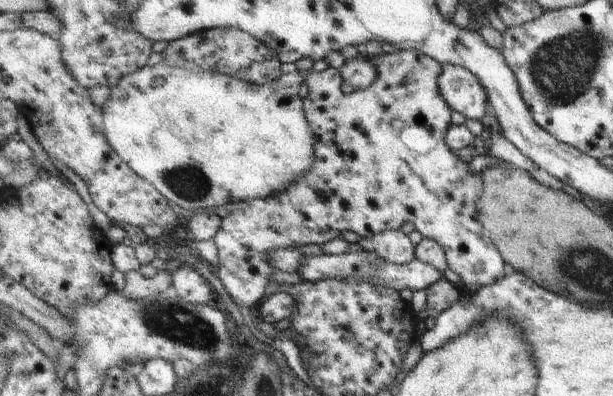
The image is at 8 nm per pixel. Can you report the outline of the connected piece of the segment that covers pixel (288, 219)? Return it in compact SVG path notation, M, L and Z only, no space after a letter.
M399 49L393 54L383 53L372 58L379 64L377 80L369 88L355 89L351 94L341 90L343 79L340 70L329 67L322 72L309 70L306 73L305 118L316 137L313 168L296 184L289 184L284 194L277 192L269 198L229 204L231 210L222 218L221 230L214 239L219 258L215 279L226 299L232 299L232 305L247 309L261 305L272 282L271 274L276 270L269 262L269 254L274 254L279 248L324 245L330 240L341 239L345 231L352 231L362 238L373 238L379 232L400 230L405 222L411 222L423 238L435 240L445 250L449 269L469 286L493 286L511 274L501 252L481 224L477 208L483 192L480 173L473 172L469 162L455 156L455 152L445 144L447 130L452 127L453 110L441 96L437 82L444 66L416 49Z

